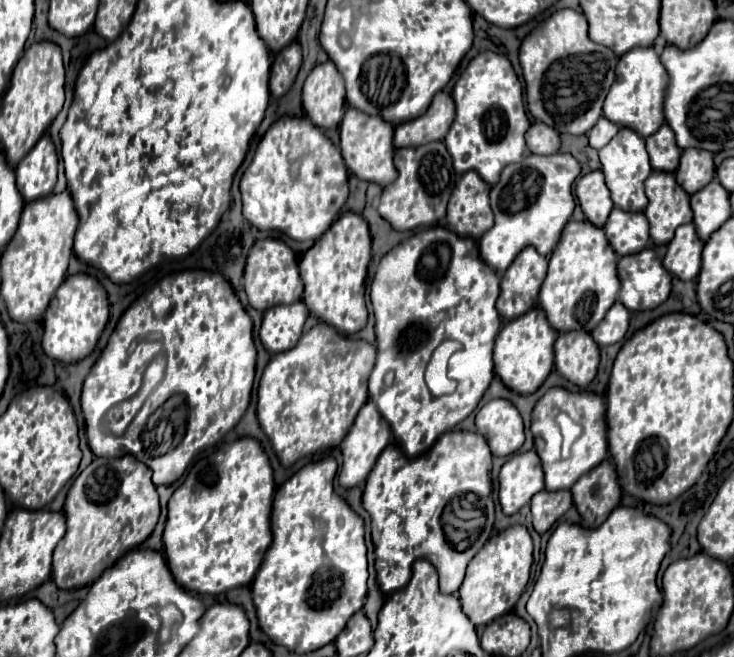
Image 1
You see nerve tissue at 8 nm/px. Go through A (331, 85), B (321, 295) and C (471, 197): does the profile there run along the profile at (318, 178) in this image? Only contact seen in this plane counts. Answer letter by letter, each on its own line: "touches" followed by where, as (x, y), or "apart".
A: touches (312, 123)
B: touches (328, 227)
C: apart

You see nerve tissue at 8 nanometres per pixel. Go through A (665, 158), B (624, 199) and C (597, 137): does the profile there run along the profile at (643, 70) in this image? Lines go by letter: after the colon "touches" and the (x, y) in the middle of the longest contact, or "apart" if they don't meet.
A: touches (655, 132)
B: touches (633, 130)
C: touches (610, 121)

